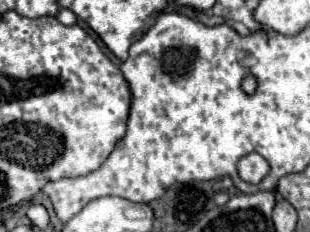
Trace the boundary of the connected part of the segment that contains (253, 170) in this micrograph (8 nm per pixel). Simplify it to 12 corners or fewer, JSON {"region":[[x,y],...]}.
{"region":[[247,154],[239,160],[239,176],[245,182],[257,184],[259,154]]}

